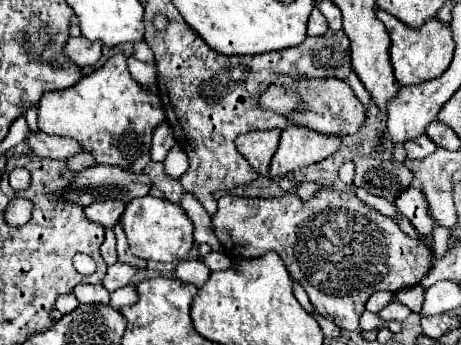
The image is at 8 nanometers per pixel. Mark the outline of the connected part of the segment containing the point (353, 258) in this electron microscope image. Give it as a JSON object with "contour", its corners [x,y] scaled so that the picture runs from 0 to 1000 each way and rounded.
{"contour":[[[690,548],[668,583],[655,583],[642,559],[590,577],[529,577],[490,565],[473,583],[473,617],[460,629],[464,675],[482,704],[499,751],[551,751],[581,728],[599,728],[629,791],[668,849],[685,907],[716,925],[738,954],[777,954],[777,925],[790,907],[798,861],[816,843],[868,843],[915,814],[933,780],[933,722],[868,670],[855,635],[833,629],[824,612],[785,588],[768,554]]]}

